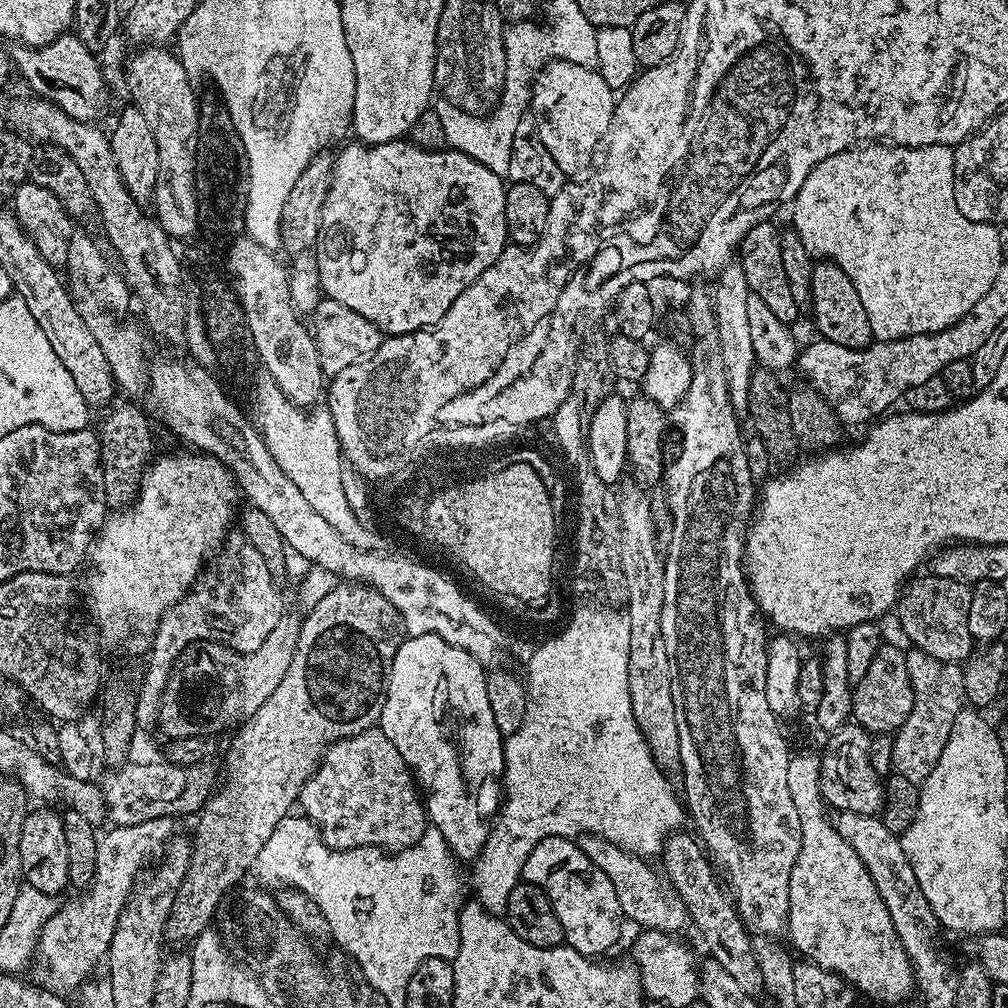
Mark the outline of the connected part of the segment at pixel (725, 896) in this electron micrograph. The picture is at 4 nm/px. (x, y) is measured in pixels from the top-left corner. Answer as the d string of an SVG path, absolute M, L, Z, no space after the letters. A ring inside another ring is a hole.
M677 830L669 836L664 844L662 861L664 860L663 875L668 877L668 881L674 886L674 890L682 898L682 902L688 911L689 921L700 931L702 939L708 943L708 948L712 951L712 956L717 965L724 966L729 962L728 948L748 948L754 944L744 923L740 921L739 914L736 913L736 905L730 899L729 893L722 887L717 873L714 871L713 863L706 855L701 841L697 839L691 831ZM712 868L713 872L712 873ZM716 876L717 880L716 881ZM720 884L721 888L720 889Z

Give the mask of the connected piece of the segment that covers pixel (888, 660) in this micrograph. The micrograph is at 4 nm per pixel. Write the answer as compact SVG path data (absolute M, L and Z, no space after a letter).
M881 647L870 662L866 674L859 677L860 684L851 689L852 715L870 734L892 734L910 718L914 706L914 690L910 686L910 674L906 674L906 654L892 647Z

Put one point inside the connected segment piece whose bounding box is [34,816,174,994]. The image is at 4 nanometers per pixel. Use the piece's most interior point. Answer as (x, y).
(77, 936)

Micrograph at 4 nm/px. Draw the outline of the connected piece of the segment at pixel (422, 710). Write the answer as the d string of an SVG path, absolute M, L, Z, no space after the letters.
M435 634L408 636L396 651L388 670L388 693L384 696L378 726L422 785L426 793L426 816L431 827L442 834L457 861L475 861L488 840L490 821L500 811L504 774L505 737L501 736L490 711L485 665L466 650L450 646L450 642Z

